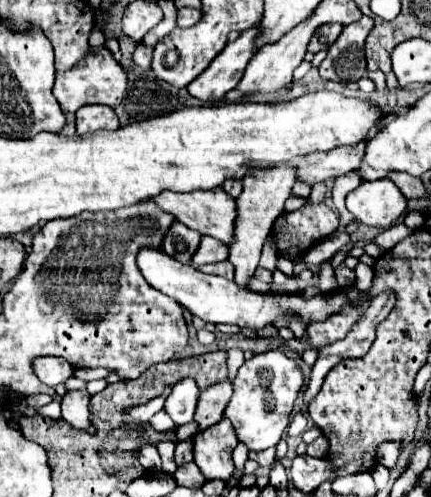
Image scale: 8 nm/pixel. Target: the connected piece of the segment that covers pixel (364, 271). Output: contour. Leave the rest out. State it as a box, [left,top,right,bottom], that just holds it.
[354,261,372,299]

